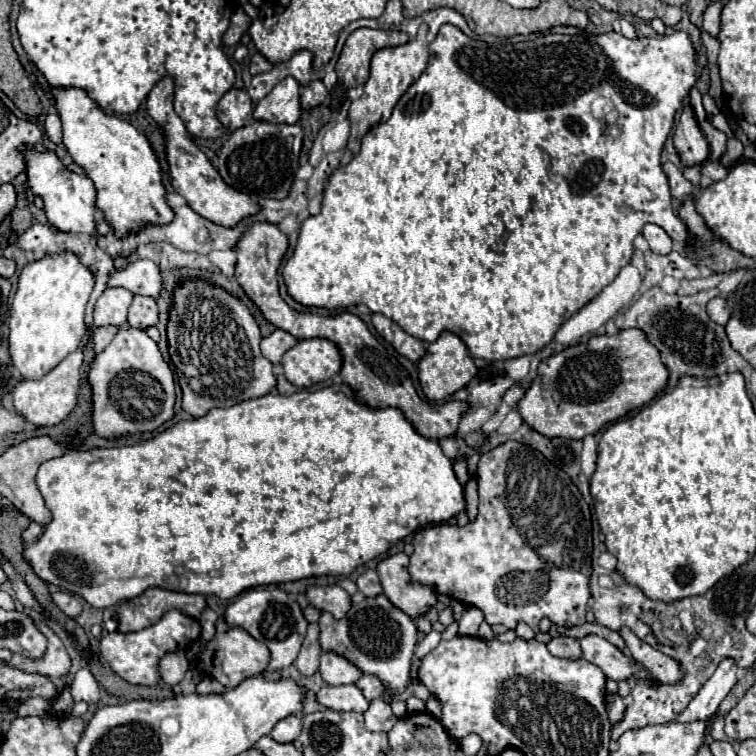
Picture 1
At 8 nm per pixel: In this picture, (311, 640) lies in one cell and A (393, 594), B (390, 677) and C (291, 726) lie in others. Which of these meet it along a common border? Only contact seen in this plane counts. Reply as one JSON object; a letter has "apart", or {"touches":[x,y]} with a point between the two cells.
{"A":"apart","B":{"touches":[319,636]},"C":"apart"}

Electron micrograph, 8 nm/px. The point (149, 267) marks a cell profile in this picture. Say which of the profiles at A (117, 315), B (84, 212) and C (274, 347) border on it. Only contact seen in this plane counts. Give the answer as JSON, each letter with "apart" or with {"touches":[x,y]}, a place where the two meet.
{"A":{"touches":[123,287]},"B":"apart","C":"apart"}

